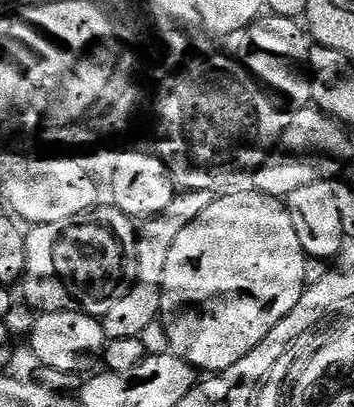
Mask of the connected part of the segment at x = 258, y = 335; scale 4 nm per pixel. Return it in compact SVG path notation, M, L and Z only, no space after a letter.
M255 189L239 191L216 197L205 212L182 230L166 266L166 314L162 322L168 328L171 354L184 359L200 373L219 373L230 369L230 365L238 365L298 305L306 286L309 256L302 249L302 241L298 241L298 233L294 233L294 221L290 221L287 206Z

